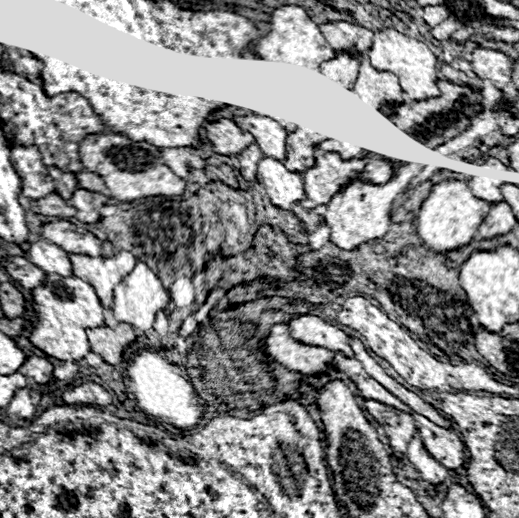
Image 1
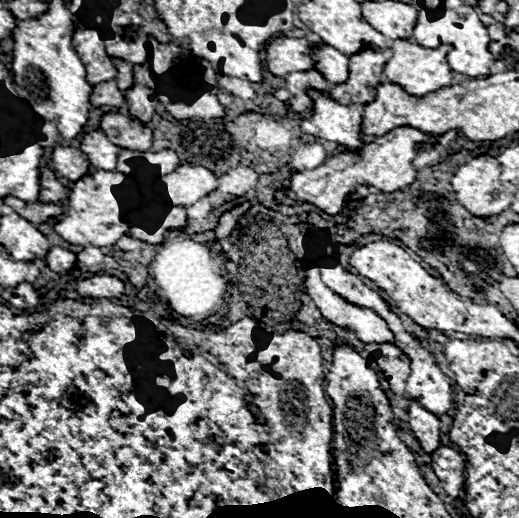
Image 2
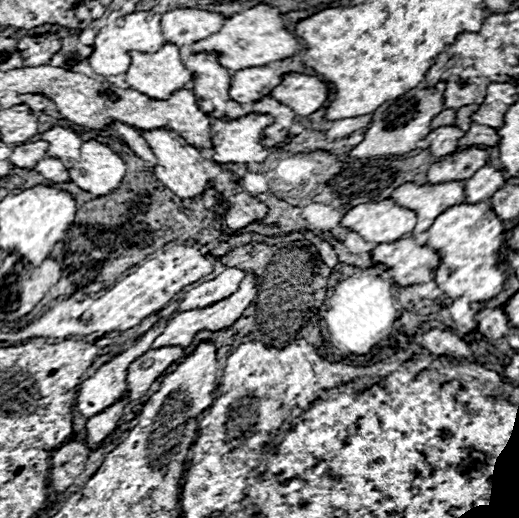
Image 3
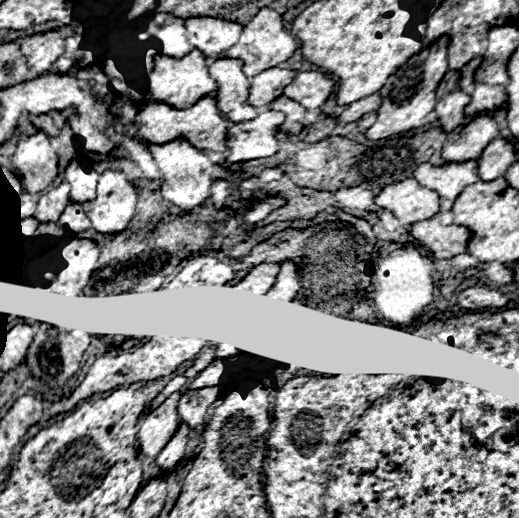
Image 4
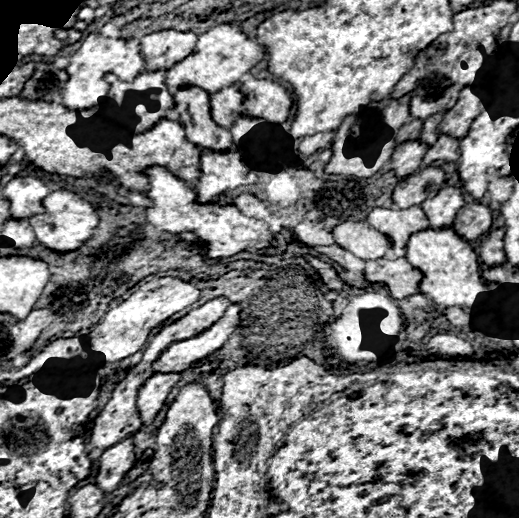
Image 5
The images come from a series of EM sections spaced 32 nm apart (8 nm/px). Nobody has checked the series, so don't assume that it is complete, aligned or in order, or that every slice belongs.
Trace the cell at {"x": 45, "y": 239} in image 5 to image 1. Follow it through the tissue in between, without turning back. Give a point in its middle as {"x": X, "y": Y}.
{"x": 447, "y": 216}

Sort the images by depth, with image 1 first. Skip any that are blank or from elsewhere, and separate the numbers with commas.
1, 4, 3, 2, 5

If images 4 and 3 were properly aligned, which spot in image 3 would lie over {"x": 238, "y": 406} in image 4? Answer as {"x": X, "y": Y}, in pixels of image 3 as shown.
{"x": 187, "y": 375}

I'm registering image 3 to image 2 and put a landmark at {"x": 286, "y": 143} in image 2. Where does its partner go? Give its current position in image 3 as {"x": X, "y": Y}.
{"x": 278, "y": 176}

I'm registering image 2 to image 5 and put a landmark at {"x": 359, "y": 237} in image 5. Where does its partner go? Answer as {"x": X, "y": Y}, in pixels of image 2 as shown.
{"x": 192, "y": 183}

